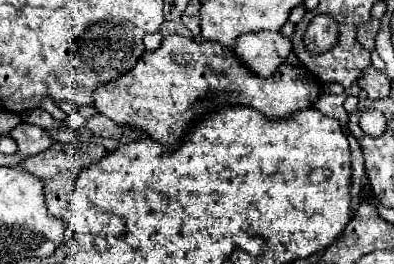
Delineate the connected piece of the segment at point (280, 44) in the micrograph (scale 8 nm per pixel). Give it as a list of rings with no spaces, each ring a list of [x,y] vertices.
[[[259,31],[241,35],[235,43],[235,55],[257,75],[269,77],[285,63],[291,53],[291,41],[279,31]]]

